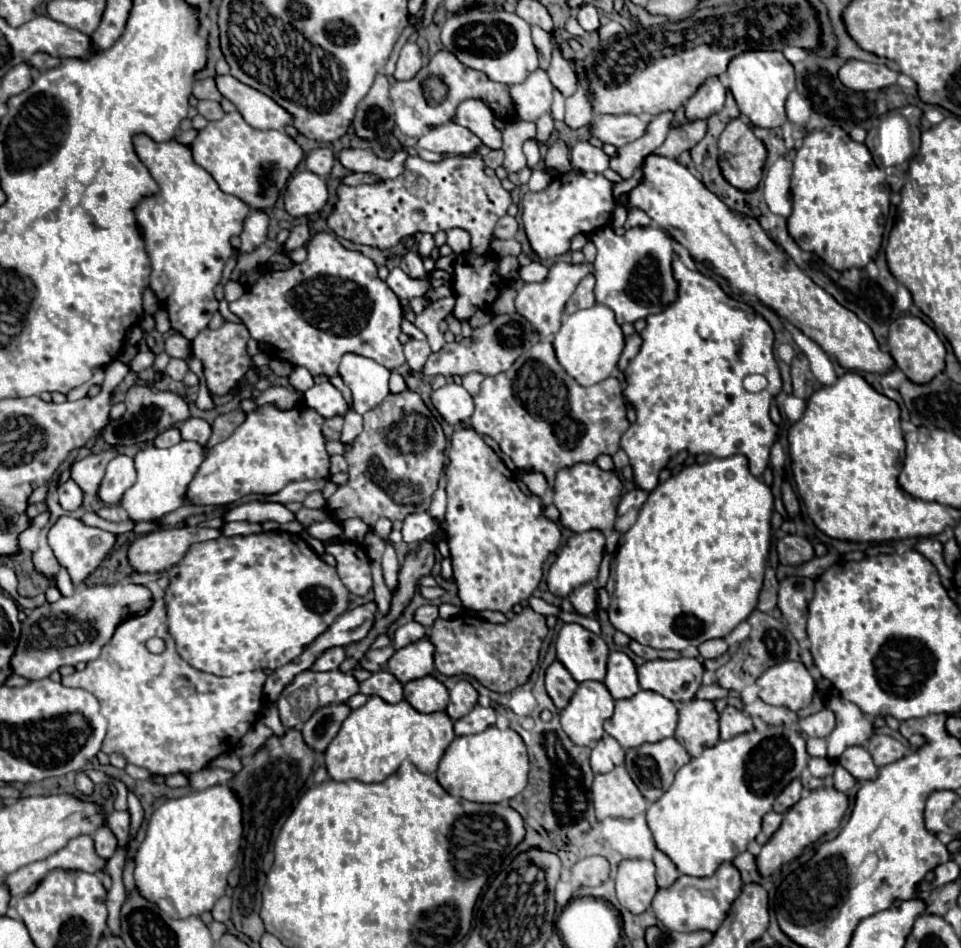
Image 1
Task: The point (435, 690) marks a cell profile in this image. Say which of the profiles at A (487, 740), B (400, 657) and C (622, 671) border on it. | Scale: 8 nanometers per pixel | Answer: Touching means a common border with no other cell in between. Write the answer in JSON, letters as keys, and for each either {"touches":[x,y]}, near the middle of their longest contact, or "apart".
{"A":"apart","B":{"touches":[417,678]},"C":"apart"}

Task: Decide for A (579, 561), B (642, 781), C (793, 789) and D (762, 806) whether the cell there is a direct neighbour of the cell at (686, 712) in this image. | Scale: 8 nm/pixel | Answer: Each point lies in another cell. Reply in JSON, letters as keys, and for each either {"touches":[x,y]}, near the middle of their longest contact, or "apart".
{"A":"apart","B":{"touches":[682,745]},"C":"apart","D":{"touches":[703,749]}}

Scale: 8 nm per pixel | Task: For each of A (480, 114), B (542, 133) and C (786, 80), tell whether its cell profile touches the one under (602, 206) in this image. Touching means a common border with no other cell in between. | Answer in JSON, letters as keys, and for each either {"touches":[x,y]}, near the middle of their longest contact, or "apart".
{"A":"apart","B":"apart","C":"apart"}

